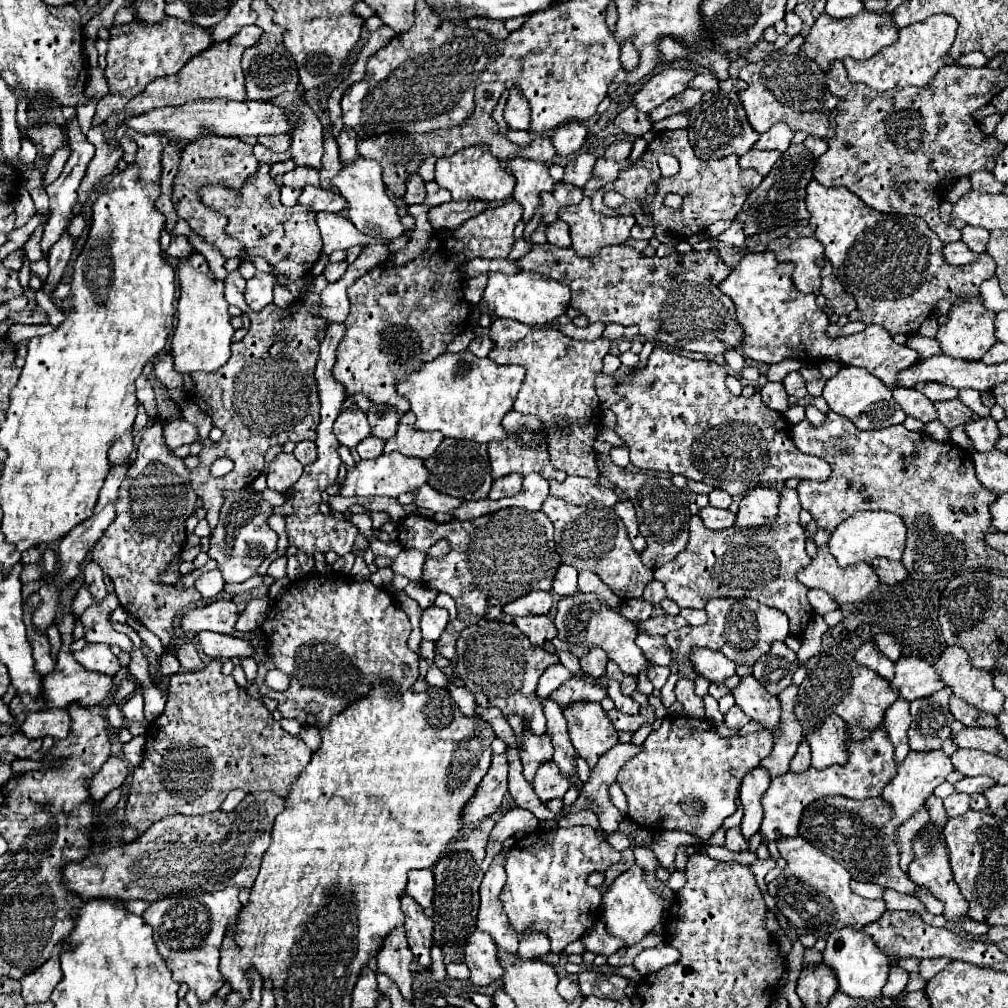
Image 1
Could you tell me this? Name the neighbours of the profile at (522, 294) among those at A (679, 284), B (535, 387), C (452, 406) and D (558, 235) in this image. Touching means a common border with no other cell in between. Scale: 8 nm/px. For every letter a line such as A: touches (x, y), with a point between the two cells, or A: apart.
A: touches (553, 279)
B: touches (514, 320)
C: apart
D: apart

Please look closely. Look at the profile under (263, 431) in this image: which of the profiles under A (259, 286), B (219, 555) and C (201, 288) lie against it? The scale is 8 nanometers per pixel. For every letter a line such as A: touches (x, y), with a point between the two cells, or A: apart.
A: touches (263, 308)
B: touches (225, 500)
C: touches (220, 367)

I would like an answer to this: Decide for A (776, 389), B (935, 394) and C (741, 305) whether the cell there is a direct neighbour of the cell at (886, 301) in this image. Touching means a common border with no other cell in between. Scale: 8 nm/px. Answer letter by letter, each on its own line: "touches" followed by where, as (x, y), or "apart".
A: apart
B: apart
C: touches (882, 328)

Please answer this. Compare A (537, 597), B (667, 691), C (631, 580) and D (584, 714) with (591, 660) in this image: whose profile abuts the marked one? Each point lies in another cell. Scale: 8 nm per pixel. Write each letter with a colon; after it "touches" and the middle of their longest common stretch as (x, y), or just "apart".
A: apart
B: apart
C: apart
D: apart

